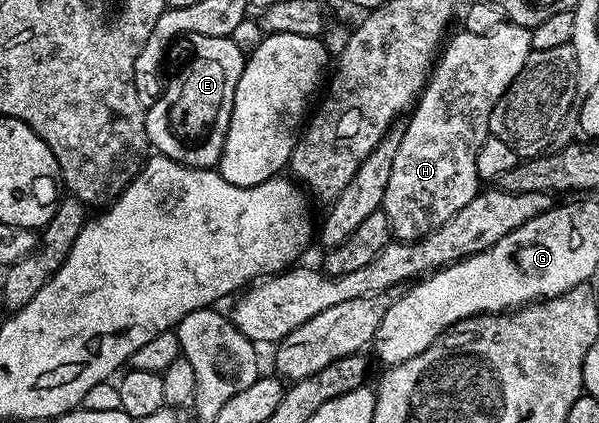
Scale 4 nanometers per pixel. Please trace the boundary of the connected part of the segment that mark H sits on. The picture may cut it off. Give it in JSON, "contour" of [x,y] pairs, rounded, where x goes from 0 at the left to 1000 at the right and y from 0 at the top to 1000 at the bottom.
{"contour":[[[851,52],[831,57],[810,80],[766,71],[751,95],[753,87],[731,125],[723,168],[684,267],[686,286],[673,303],[669,345],[663,345],[663,374],[656,374],[656,404],[649,411],[649,440],[643,440],[636,499],[649,515],[653,556],[659,567],[696,567],[736,534],[736,525],[750,525],[770,487],[790,478],[793,461],[803,452],[796,364],[815,326],[823,251],[830,251],[856,184],[870,175],[870,156],[876,156],[890,121],[886,69]]]}

